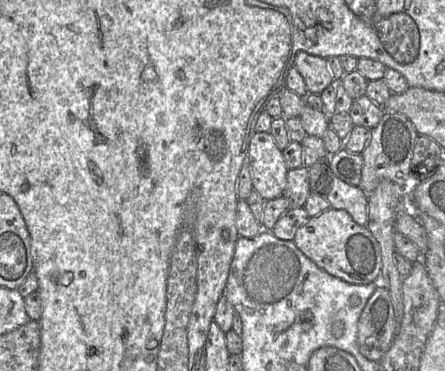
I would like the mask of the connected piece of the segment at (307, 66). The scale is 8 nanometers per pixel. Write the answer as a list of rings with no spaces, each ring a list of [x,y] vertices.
[[[299,51],[294,60],[294,67],[302,75],[308,93],[321,95],[326,87],[335,82],[327,60],[323,57]]]

